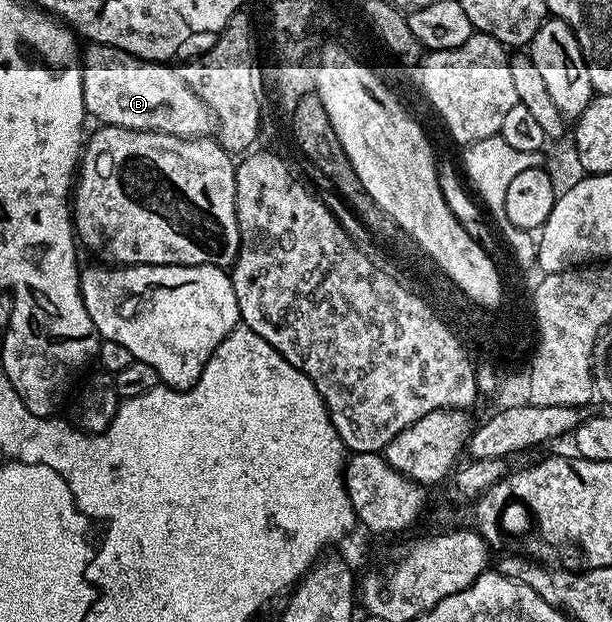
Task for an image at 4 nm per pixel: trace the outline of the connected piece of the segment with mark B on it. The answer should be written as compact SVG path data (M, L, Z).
M90 44L81 51L82 87L87 115L103 126L151 130L177 138L205 138L216 130L214 115L184 84L177 68L146 62L120 48Z

